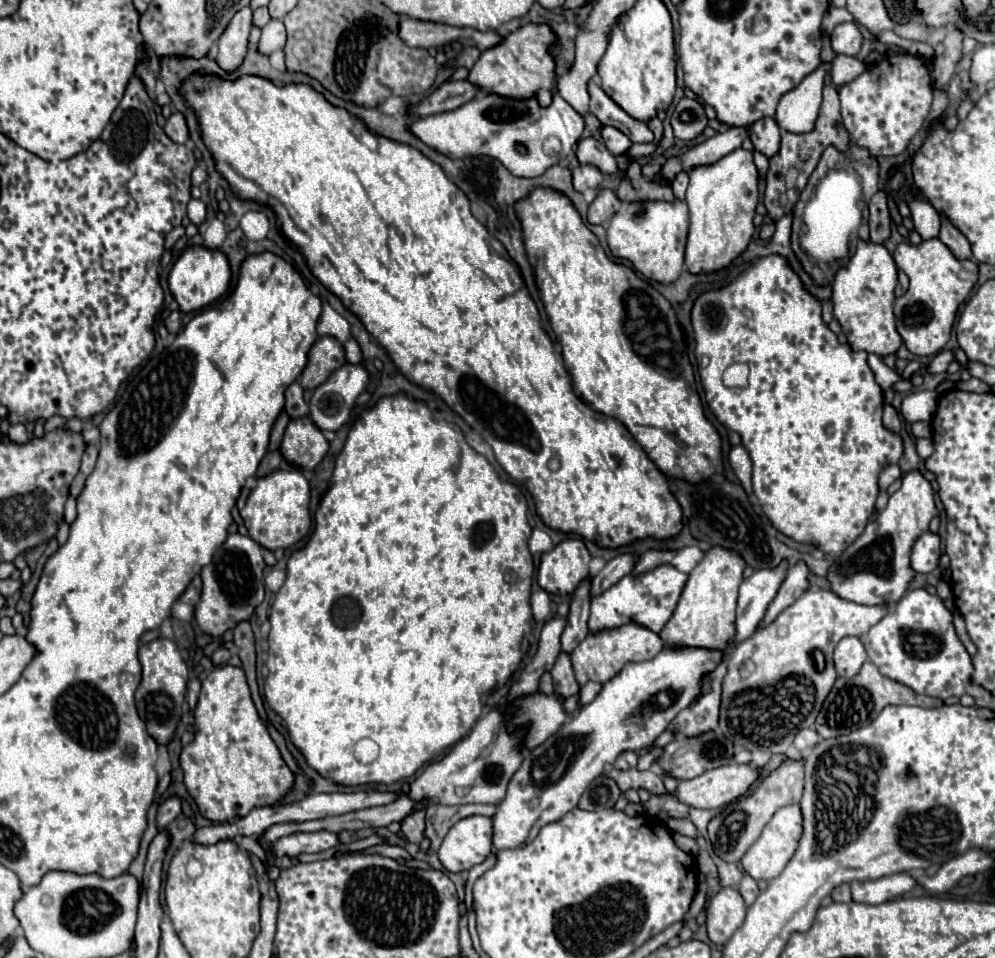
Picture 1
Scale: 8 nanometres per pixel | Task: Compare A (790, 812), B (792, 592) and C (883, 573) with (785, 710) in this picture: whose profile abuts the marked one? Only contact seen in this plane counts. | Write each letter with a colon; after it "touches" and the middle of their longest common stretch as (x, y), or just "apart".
A: apart
B: touches (784, 609)
C: touches (854, 601)

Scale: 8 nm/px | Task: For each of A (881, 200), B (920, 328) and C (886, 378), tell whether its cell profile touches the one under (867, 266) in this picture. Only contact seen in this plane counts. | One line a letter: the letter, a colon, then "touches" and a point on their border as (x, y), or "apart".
A: touches (876, 243)
B: touches (895, 322)
C: touches (875, 354)

